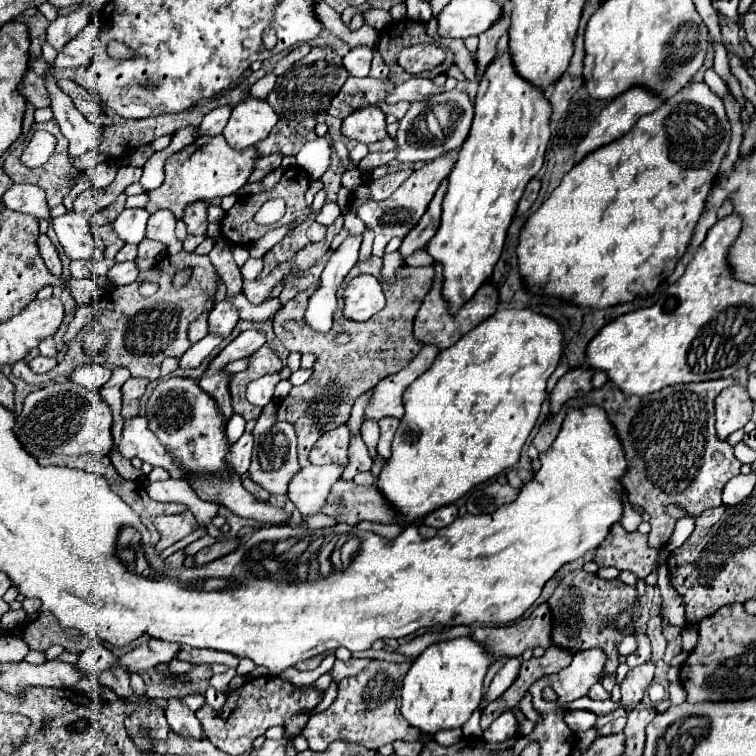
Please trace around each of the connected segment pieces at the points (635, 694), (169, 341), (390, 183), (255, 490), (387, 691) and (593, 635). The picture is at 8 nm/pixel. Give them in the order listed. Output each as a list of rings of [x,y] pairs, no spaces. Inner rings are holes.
[[[647,661],[641,667],[635,667],[627,673],[627,677],[621,683],[621,703],[625,705],[625,709],[631,709],[641,701],[645,689],[653,681],[653,671],[655,671],[655,663]]]
[[[179,251],[177,255],[165,255],[149,271],[143,271],[139,281],[135,281],[131,285],[125,285],[125,287],[115,287],[113,291],[105,293],[99,301],[93,303],[95,309],[97,309],[97,321],[103,325],[103,329],[107,333],[107,347],[101,355],[87,355],[83,351],[83,339],[75,339],[75,341],[69,343],[69,351],[67,351],[65,359],[55,369],[51,369],[49,373],[37,375],[29,369],[29,365],[25,361],[19,361],[19,363],[13,365],[13,375],[17,379],[23,379],[27,385],[43,385],[43,383],[55,379],[57,375],[67,375],[69,377],[71,371],[79,363],[91,361],[91,363],[107,365],[109,369],[117,367],[117,365],[123,365],[135,377],[157,379],[159,371],[161,371],[161,361],[167,355],[181,357],[191,347],[191,341],[187,337],[189,325],[199,315],[203,315],[205,303],[209,301],[209,297],[215,299],[217,285],[219,285],[219,275],[213,269],[207,255],[197,255],[197,253],[189,253],[189,251]],[[181,267],[193,267],[193,277],[189,281],[191,285],[183,287],[181,291],[173,291],[171,289],[171,277]],[[147,279],[159,283],[159,291],[153,297],[143,297],[139,293],[139,285]]]
[[[401,169],[401,171],[397,171],[397,173],[389,173],[389,175],[381,177],[381,179],[369,181],[371,199],[373,199],[373,201],[383,201],[383,199],[387,199],[387,197],[401,185],[401,181],[405,181],[411,173],[413,173],[413,169]]]
[[[247,473],[241,477],[241,481],[243,481],[243,487],[245,487],[245,489],[247,489],[247,491],[257,499],[257,501],[263,501],[263,503],[265,503],[265,501],[269,501],[269,499],[271,499],[271,493],[269,493],[269,491],[265,491],[263,487],[259,487],[257,483],[253,483],[253,481],[249,479],[249,475],[247,475]]]
[[[371,661],[365,671],[353,677],[345,677],[339,681],[339,695],[331,703],[331,707],[323,713],[311,715],[309,723],[303,727],[303,737],[309,741],[309,749],[325,751],[327,745],[335,739],[355,741],[369,749],[379,749],[385,743],[393,743],[397,739],[403,741],[419,741],[423,733],[411,727],[399,711],[399,685],[405,673],[409,671],[409,663],[389,663],[389,661]]]
[[[583,569],[571,571],[559,583],[559,587],[553,591],[551,599],[547,601],[551,611],[553,611],[553,619],[555,619],[555,623],[553,623],[553,643],[559,645],[559,647],[567,647],[571,651],[599,647],[607,655],[607,663],[605,663],[603,673],[613,673],[619,665],[617,645],[623,639],[623,633],[619,633],[613,627],[613,621],[615,621],[615,615],[619,611],[631,607],[635,597],[637,597],[635,587],[621,583],[619,579],[611,579],[611,581],[599,579],[597,575],[585,573]]]

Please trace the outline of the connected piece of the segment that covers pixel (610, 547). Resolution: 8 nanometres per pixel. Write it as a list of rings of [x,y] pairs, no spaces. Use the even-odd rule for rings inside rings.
[[[619,523],[613,525],[609,537],[597,547],[595,563],[599,567],[615,567],[619,571],[633,571],[645,579],[659,559],[659,551],[647,545],[647,535],[639,531],[627,533]]]

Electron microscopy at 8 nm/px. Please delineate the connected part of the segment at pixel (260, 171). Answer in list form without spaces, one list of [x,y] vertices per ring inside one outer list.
[[[267,155],[267,157],[259,157],[259,159],[257,159],[257,165],[255,165],[255,171],[253,171],[253,175],[249,177],[249,183],[261,181],[267,173],[275,171],[275,169],[281,165],[281,159],[283,159],[283,155]]]

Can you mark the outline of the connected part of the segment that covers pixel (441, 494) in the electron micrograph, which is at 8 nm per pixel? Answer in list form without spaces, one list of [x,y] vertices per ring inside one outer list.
[[[501,309],[469,331],[469,335],[463,335],[453,347],[441,351],[433,365],[403,395],[405,417],[395,433],[391,457],[381,469],[377,483],[385,499],[413,521],[455,503],[475,485],[513,467],[539,417],[547,379],[557,369],[563,349],[563,327],[555,319],[531,309]]]

